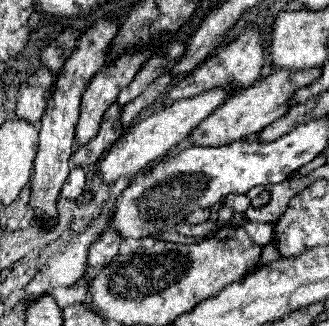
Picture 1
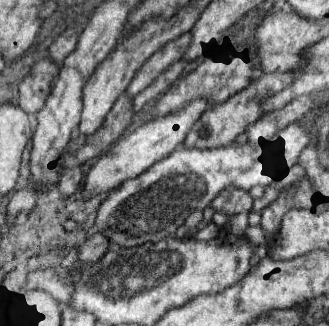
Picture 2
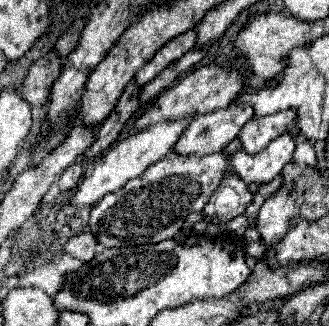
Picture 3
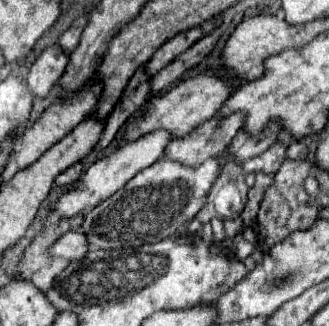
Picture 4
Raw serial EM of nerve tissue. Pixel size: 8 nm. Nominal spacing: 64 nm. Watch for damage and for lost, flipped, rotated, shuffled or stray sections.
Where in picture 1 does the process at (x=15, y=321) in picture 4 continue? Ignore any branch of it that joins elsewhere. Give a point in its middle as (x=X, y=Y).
(x=44, y=319)

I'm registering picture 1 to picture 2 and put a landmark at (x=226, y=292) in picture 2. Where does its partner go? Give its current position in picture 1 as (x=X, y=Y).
(x=227, y=296)

